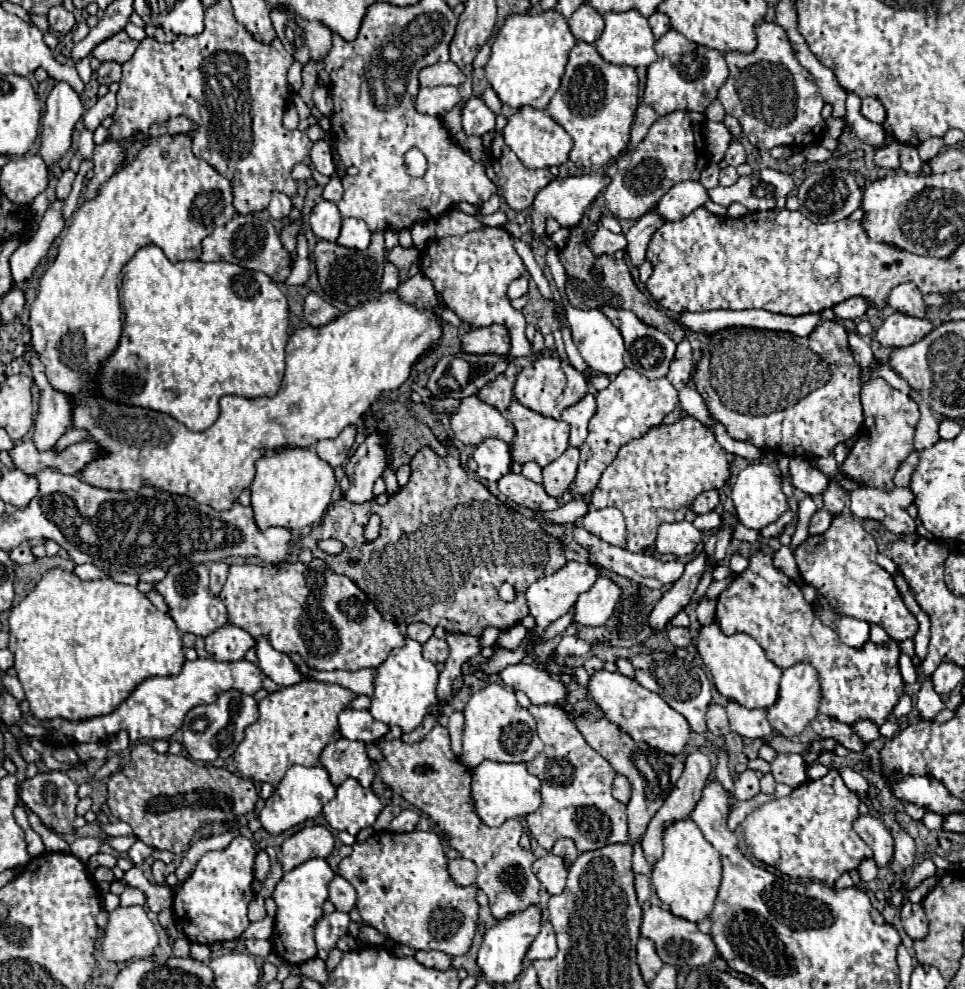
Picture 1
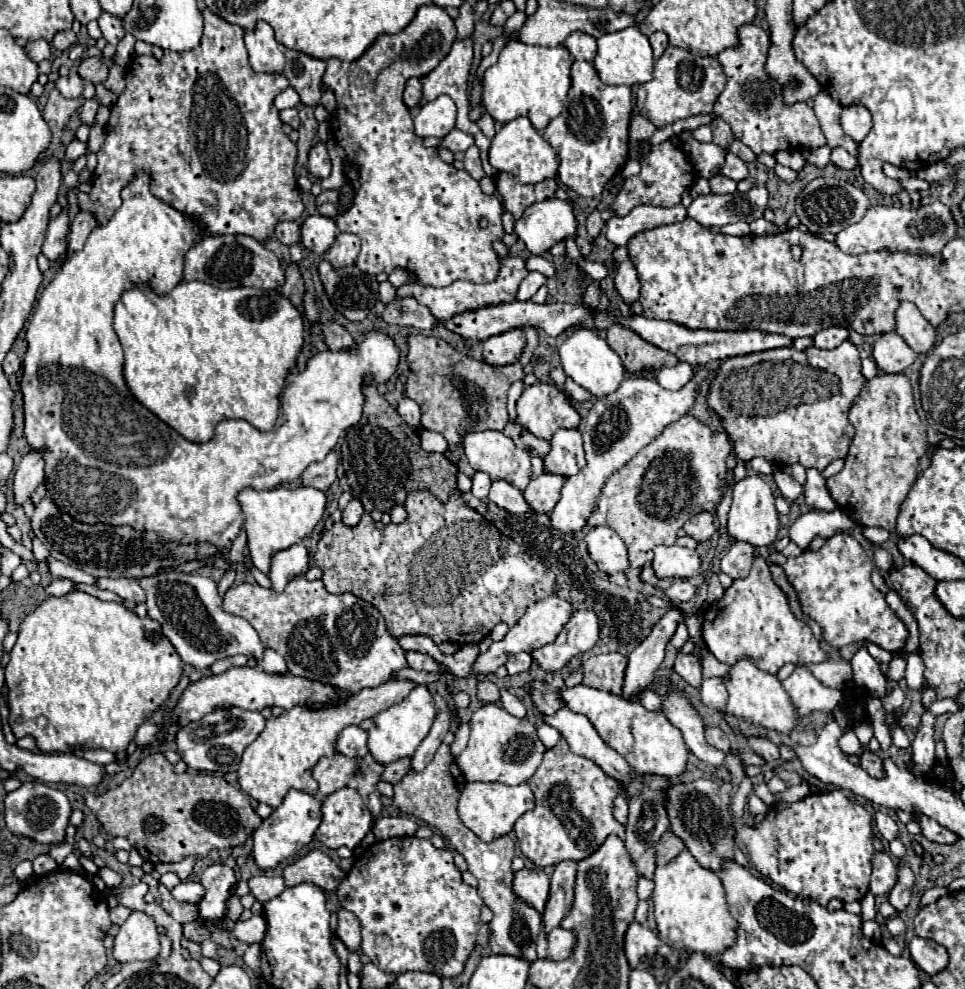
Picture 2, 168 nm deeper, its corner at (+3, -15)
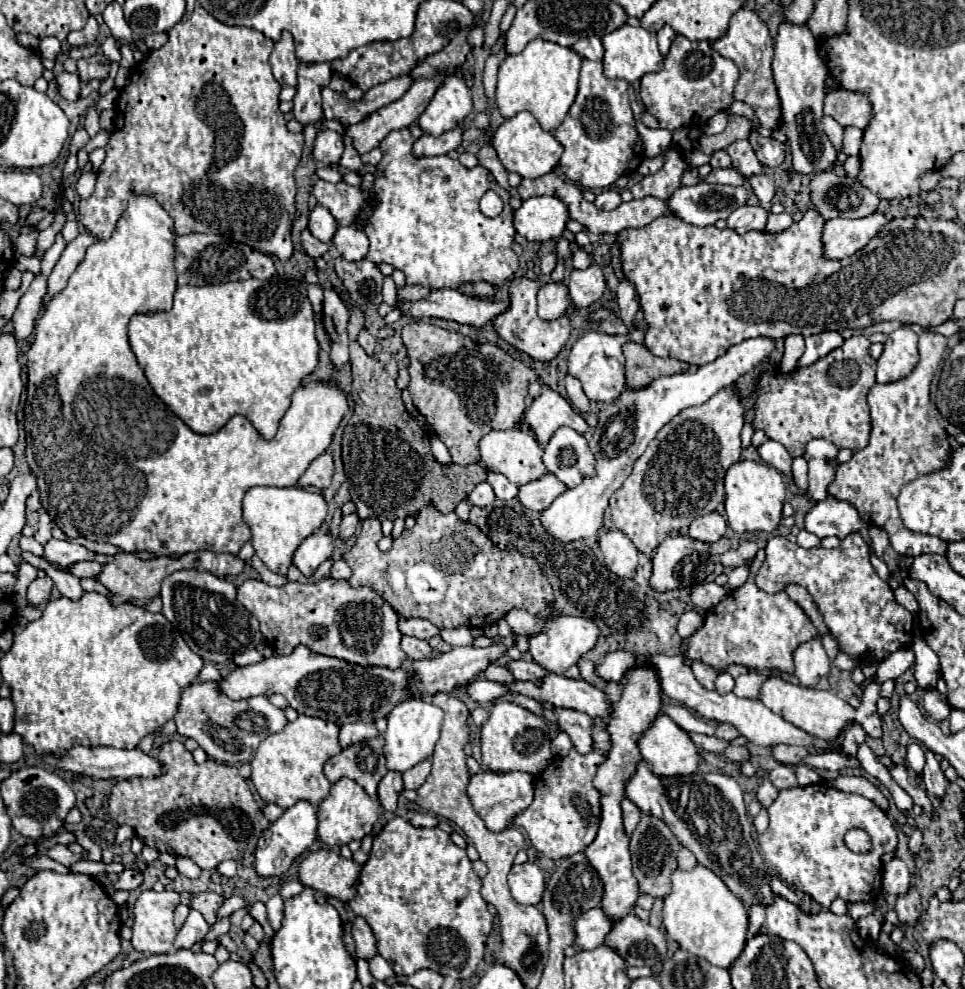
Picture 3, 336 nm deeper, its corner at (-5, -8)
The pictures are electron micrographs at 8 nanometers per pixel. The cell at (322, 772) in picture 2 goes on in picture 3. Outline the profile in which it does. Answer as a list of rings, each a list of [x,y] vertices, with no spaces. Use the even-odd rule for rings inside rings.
[[[383,736],[351,744],[325,764],[325,776],[329,782],[337,782],[347,776],[355,780],[371,798],[377,798],[377,784],[387,774],[383,758]]]

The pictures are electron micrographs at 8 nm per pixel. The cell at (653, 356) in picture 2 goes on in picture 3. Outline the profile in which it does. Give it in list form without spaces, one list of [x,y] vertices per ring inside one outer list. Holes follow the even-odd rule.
[[[627,342],[623,346],[623,354],[627,360],[625,388],[645,388],[655,380],[655,376],[671,376],[689,368],[689,364],[673,358],[657,358],[645,346],[635,342]]]

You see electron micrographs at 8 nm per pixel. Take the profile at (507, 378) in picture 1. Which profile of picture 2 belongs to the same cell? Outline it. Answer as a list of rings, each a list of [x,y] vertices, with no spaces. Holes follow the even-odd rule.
[[[525,329],[527,345],[521,353],[521,359],[513,365],[493,367],[483,361],[471,359],[459,351],[455,351],[449,343],[435,337],[425,335],[409,335],[409,367],[411,375],[407,379],[407,397],[411,397],[421,407],[421,427],[429,431],[441,433],[449,441],[449,461],[457,461],[455,445],[459,445],[461,437],[467,431],[485,431],[497,429],[503,431],[509,415],[507,415],[507,391],[513,381],[523,379],[523,365],[531,359],[531,349],[537,347],[539,337],[537,329]]]

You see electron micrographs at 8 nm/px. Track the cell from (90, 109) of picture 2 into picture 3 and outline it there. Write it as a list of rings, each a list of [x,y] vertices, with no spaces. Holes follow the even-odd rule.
[[[95,106],[89,108],[89,112],[87,112],[87,118],[85,118],[85,130],[87,130],[89,138],[93,138],[93,136],[101,130],[101,128],[99,128],[99,112],[95,110]]]

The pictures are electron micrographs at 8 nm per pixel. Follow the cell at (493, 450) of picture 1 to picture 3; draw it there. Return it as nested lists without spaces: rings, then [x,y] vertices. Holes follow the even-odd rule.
[[[481,482],[471,494],[469,494],[469,502],[473,506],[479,506],[479,508],[485,508],[485,506],[491,506],[495,500],[495,494],[493,494],[493,488],[487,484],[487,482]]]

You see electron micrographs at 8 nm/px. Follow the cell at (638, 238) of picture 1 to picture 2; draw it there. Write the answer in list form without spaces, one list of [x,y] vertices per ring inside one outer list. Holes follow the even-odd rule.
[[[617,247],[613,251],[613,257],[619,263],[617,273],[615,273],[615,287],[625,303],[633,303],[639,297],[641,283],[639,283],[639,277],[637,277],[637,271],[633,267],[633,261],[629,257],[627,247]]]

